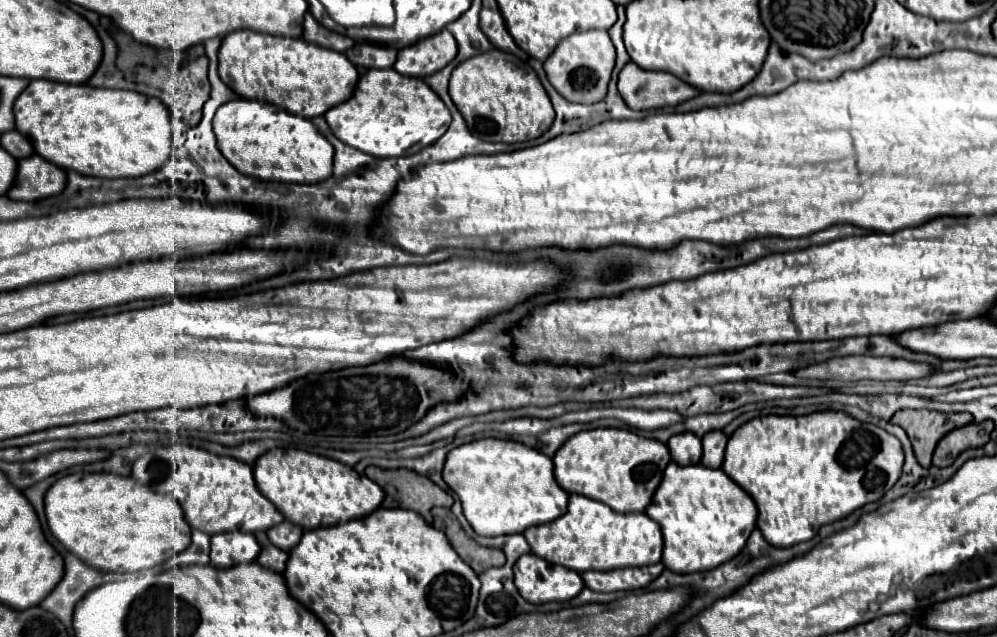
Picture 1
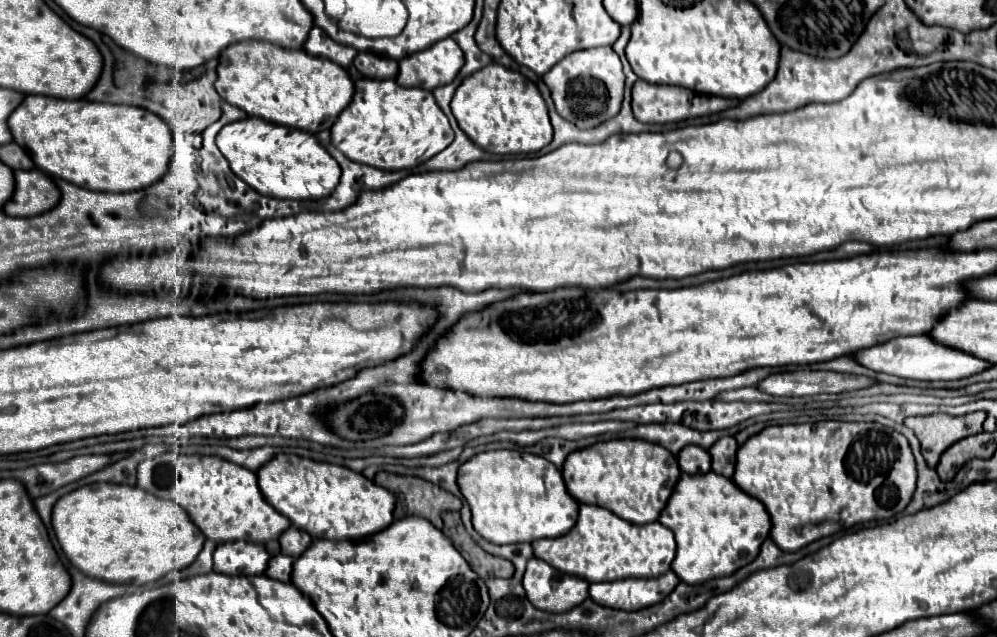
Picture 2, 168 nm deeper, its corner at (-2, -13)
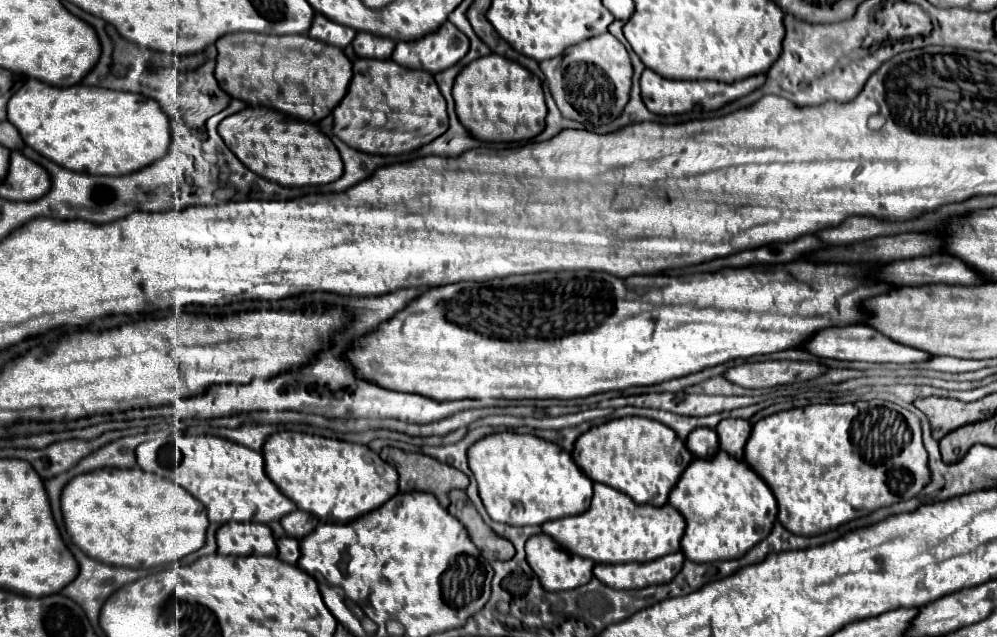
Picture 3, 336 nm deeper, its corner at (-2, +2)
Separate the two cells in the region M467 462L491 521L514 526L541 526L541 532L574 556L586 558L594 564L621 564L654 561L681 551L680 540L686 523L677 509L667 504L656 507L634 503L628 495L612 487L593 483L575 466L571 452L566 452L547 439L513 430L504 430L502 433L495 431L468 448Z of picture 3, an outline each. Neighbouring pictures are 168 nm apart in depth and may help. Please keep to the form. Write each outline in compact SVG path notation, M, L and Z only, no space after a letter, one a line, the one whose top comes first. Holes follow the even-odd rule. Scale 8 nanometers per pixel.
M504 430L501 432L492 432L491 434L484 436L483 439L476 441L467 451L468 468L471 469L476 483L478 483L478 495L484 507L486 507L486 513L490 515L491 521L495 523L514 525L514 526L541 526L548 521L555 521L555 519L562 519L572 515L578 515L583 513L590 507L591 497L593 497L593 482L590 478L586 477L582 471L575 466L572 460L571 452L566 452L554 442L547 439L541 439L536 435L520 434L513 432L513 430Z
M593 483L593 497L590 507L583 513L548 521L541 525L541 532L550 536L561 549L565 549L574 556L591 560L594 564L621 564L627 562L649 562L678 553L681 551L680 540L685 530L685 521L681 513L670 505L646 505L634 503L628 495L619 493L616 489L603 483Z

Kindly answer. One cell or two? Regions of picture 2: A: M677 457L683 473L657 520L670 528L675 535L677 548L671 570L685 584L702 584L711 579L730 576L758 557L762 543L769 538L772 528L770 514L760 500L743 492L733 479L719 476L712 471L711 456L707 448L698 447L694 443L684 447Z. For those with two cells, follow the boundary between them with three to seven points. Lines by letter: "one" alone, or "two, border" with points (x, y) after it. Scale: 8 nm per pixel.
A: two, border (711, 471), (699, 474), (683, 473)

